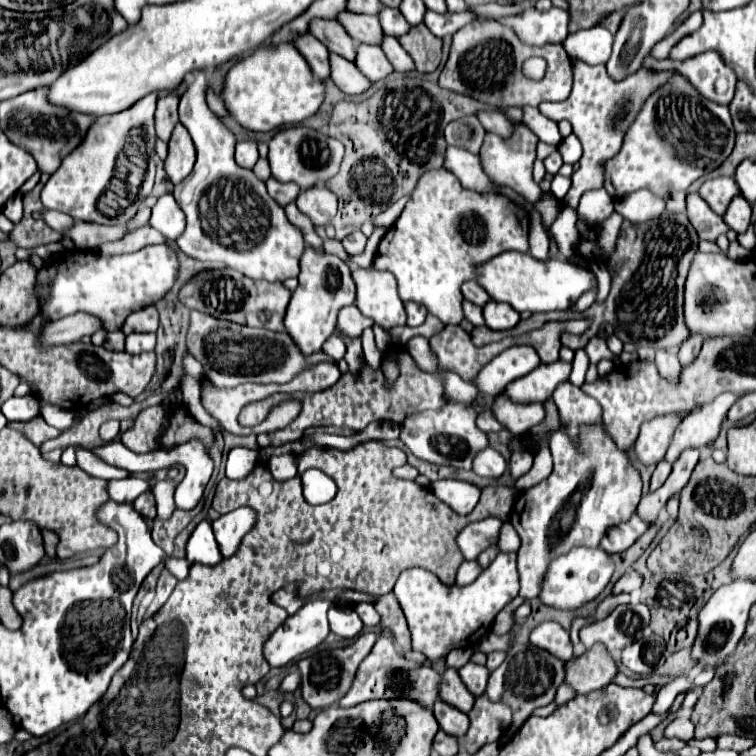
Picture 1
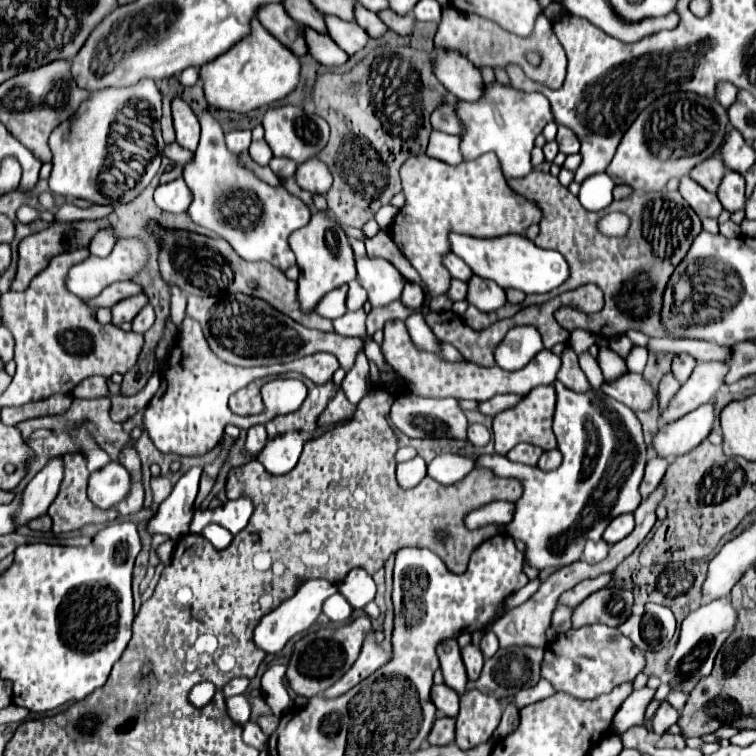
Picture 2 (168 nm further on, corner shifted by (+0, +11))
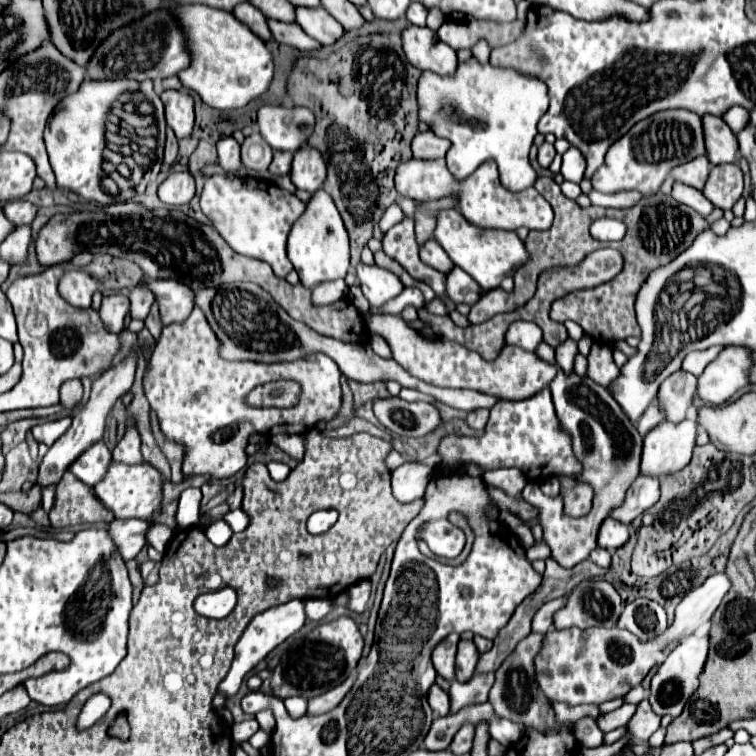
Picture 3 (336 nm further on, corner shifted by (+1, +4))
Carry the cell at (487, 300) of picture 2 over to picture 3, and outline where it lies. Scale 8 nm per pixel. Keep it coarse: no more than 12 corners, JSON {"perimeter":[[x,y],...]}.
{"perimeter":[[461,269],[447,277],[447,297],[455,303],[477,303],[481,287]]}

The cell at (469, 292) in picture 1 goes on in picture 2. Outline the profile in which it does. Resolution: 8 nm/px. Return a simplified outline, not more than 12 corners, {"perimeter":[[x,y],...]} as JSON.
{"perimeter":[[448,254],[444,264],[452,278],[470,280],[474,272],[456,254]]}

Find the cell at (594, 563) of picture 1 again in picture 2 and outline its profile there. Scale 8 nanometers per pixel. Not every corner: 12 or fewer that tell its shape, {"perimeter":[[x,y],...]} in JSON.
{"perimeter":[[604,540],[586,542],[582,560],[596,564],[608,556]]}

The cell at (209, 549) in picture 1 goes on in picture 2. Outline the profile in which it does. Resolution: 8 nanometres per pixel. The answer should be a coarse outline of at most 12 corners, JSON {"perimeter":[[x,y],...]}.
{"perimeter":[[208,524],[204,536],[218,550],[228,548],[232,534],[218,524]]}

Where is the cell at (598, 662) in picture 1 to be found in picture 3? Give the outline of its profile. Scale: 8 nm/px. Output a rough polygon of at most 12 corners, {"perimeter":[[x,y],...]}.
{"perimeter":[[547,631],[535,677],[549,701],[599,705],[637,687],[671,635]]}

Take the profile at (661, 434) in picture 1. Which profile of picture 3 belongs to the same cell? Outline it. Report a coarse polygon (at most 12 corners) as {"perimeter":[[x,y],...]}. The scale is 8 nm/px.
{"perimeter":[[727,345],[697,383],[707,405],[747,385],[749,347]]}

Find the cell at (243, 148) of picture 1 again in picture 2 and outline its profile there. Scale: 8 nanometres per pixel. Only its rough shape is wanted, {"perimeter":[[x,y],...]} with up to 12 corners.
{"perimeter":[[228,132],[226,146],[234,154],[246,152],[252,132]]}

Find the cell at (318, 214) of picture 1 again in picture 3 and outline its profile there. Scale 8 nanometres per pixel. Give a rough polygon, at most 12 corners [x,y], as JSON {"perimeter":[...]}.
{"perimeter":[[317,149],[295,151],[289,177],[297,189],[321,189],[325,161]]}

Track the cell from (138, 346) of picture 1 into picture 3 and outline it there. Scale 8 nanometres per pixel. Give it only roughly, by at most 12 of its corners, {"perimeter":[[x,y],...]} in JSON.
{"perimeter":[[143,277],[139,285],[133,287],[131,317],[145,319],[153,295]]}

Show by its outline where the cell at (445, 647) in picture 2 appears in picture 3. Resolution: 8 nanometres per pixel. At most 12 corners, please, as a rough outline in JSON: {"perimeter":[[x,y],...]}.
{"perimeter":[[451,633],[433,649],[435,671],[455,679],[459,635]]}

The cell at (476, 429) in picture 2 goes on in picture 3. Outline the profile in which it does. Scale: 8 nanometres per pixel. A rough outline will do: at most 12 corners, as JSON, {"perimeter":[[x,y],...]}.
{"perimeter":[[487,409],[469,411],[467,423],[473,429],[483,429],[489,417]]}

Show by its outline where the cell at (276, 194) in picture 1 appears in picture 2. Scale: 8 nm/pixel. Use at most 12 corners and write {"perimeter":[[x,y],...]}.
{"perimeter":[[272,158],[270,168],[278,178],[292,178],[298,164]]}

